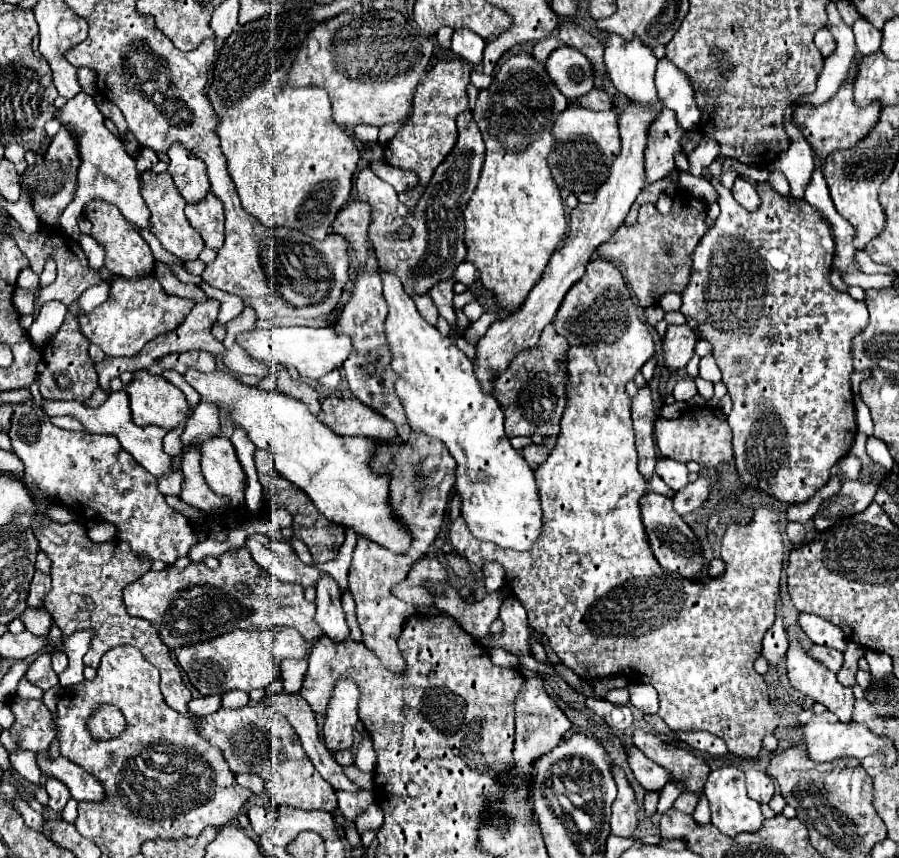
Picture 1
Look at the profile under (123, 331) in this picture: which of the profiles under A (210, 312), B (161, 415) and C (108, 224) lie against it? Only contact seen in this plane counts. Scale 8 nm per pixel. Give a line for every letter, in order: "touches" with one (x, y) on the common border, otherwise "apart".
A: touches (153, 338)
B: apart
C: touches (128, 278)

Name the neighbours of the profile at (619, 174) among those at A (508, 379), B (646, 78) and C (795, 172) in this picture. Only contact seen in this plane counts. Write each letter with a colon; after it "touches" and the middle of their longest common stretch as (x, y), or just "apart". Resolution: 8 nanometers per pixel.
A: touches (516, 355)
B: touches (639, 104)
C: apart

